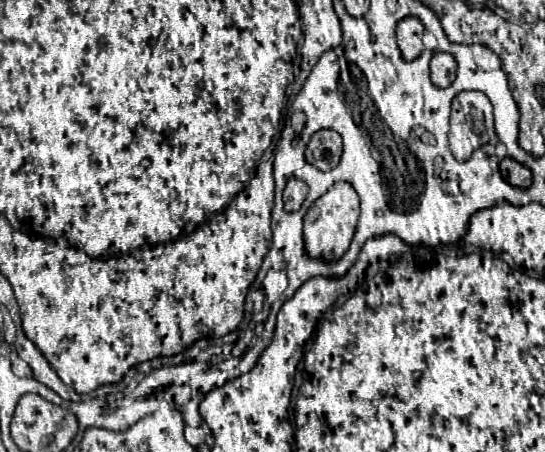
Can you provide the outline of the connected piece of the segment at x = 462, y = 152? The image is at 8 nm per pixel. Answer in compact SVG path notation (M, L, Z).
M463 91L451 105L449 145L453 157L463 163L471 153L495 137L491 101L479 91Z

